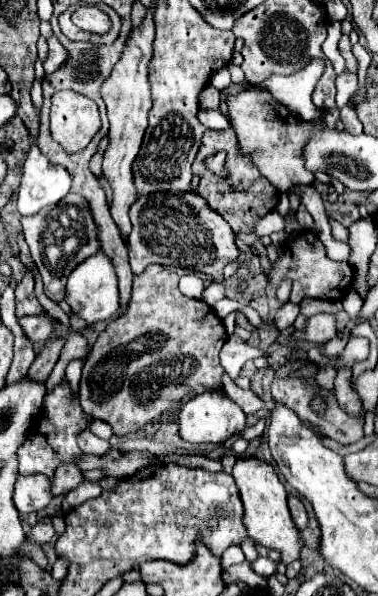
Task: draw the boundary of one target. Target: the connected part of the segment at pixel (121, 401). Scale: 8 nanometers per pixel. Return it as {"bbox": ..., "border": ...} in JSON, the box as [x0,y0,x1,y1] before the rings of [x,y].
{"bbox":[79,265,227,437],"border":[[[149,265],[141,275],[135,275],[127,313],[113,319],[99,333],[89,357],[85,359],[79,385],[81,407],[95,419],[109,423],[113,433],[119,437],[139,431],[153,417],[175,409],[181,401],[187,401],[193,395],[221,389],[223,367],[219,363],[219,351],[227,339],[225,327],[205,301],[185,297],[177,289],[177,283],[179,275],[161,265]]]}

